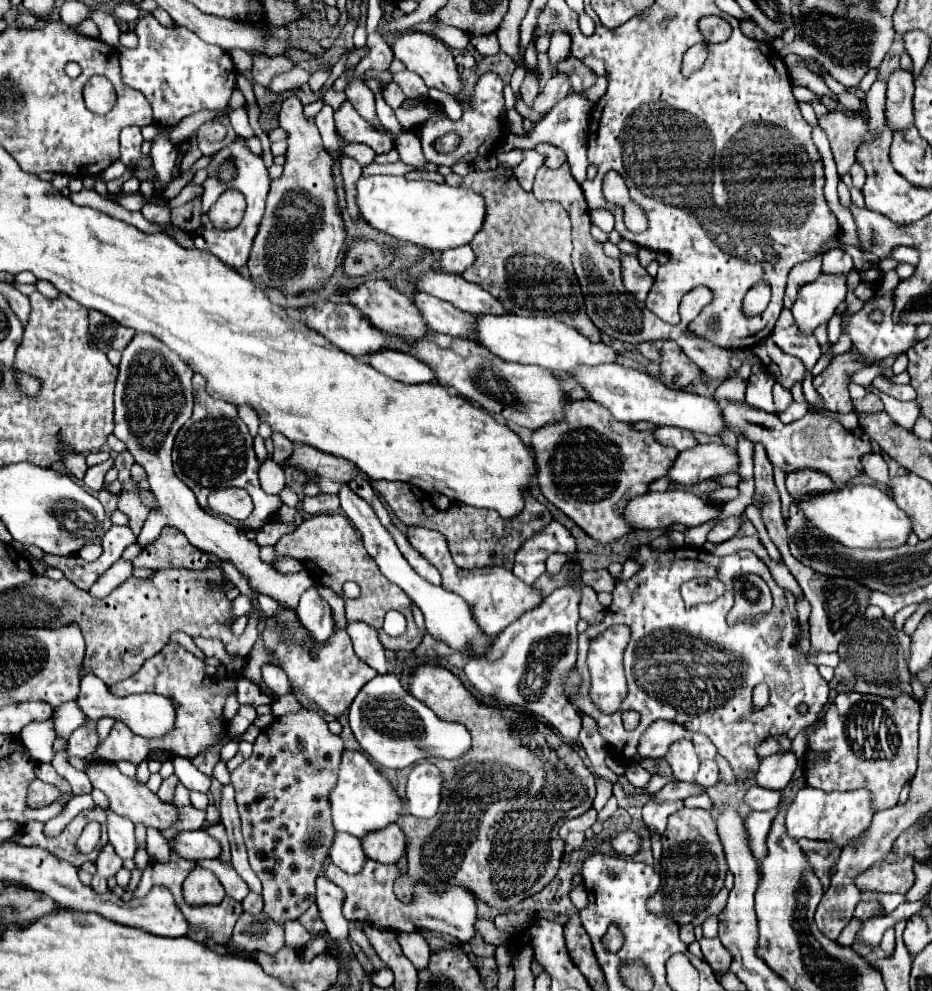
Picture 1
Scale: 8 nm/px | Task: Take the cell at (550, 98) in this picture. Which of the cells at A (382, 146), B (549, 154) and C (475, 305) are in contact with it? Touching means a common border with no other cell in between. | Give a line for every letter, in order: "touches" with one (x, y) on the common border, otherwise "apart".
A: apart
B: apart
C: apart

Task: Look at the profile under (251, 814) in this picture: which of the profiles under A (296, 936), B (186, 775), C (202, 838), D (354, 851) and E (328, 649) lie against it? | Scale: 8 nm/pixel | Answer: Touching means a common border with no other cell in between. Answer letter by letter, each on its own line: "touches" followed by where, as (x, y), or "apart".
A: touches (289, 919)
B: apart
C: apart
D: touches (332, 844)
E: touches (318, 707)

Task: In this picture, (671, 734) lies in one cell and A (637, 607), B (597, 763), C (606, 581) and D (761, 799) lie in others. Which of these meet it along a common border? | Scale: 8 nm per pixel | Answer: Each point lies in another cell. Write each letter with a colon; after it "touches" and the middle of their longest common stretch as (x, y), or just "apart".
A: touches (650, 724)
B: apart
C: apart
D: apart

